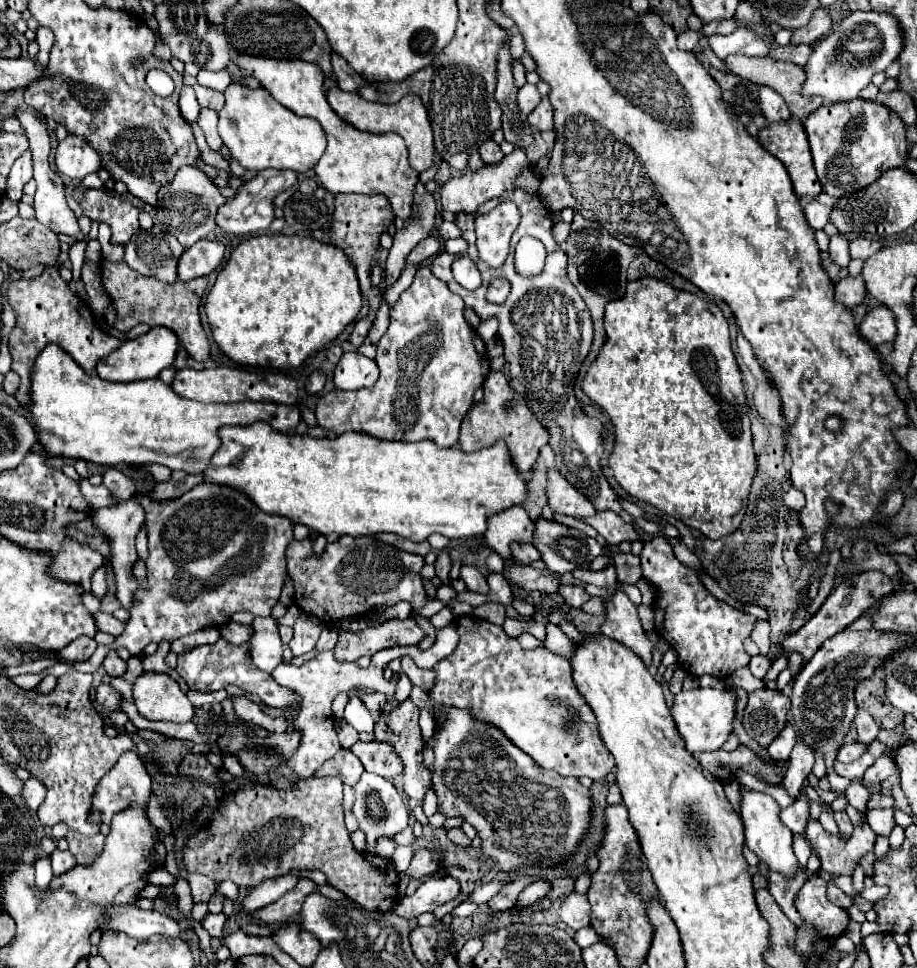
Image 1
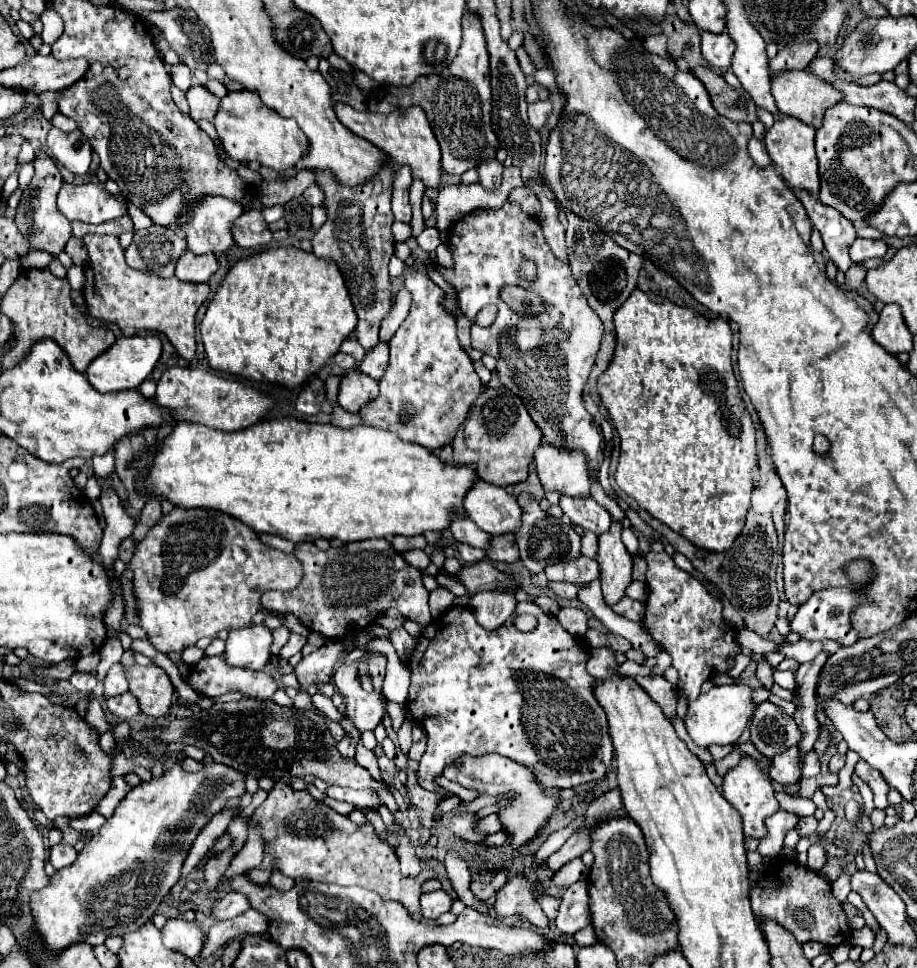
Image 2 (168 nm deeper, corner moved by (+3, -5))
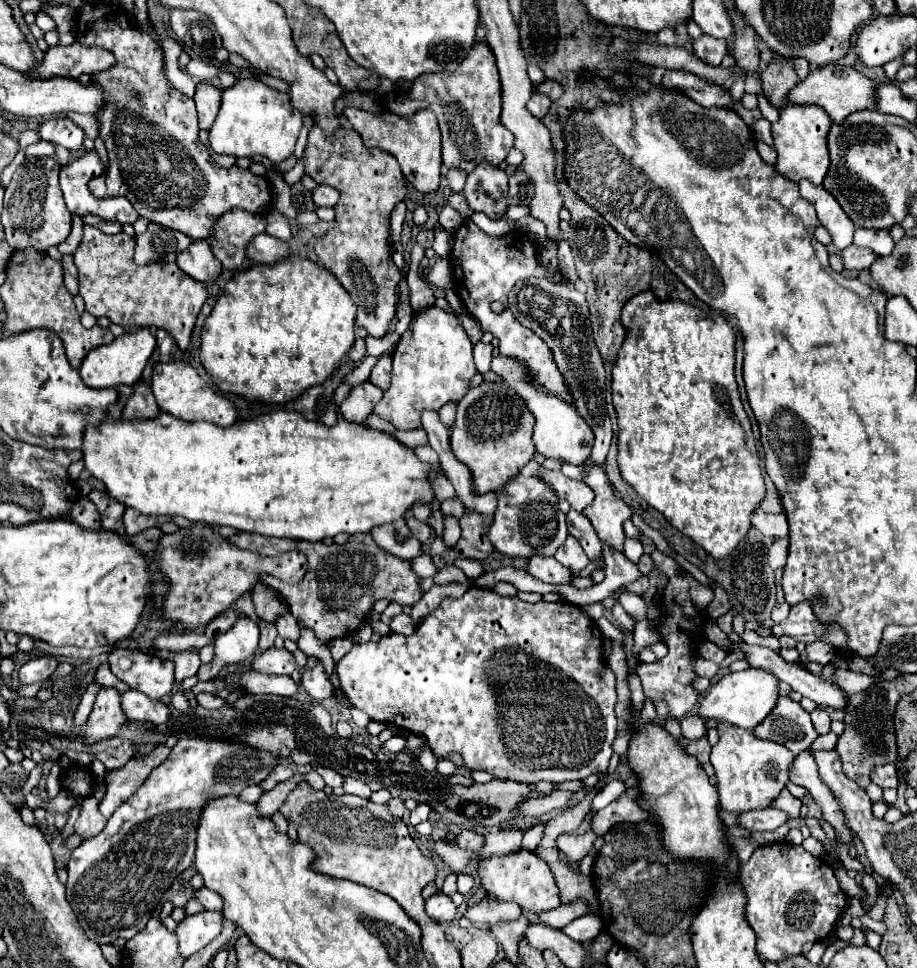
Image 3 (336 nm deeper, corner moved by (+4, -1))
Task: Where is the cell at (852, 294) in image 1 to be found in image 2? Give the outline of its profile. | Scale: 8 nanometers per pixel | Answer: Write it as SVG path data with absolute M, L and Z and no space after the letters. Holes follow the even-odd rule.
M852 264L850 270L846 272L846 288L852 290L852 292L856 292L856 290L862 286L864 276L866 276L866 270L860 268L858 264Z

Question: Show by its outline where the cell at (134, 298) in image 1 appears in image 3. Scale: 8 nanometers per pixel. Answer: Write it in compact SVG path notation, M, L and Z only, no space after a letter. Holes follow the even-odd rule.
M85 226L83 240L73 258L79 268L79 294L85 300L87 312L97 318L107 316L113 324L119 324L125 330L143 326L165 328L175 338L177 346L185 350L197 314L209 296L205 284L187 276L175 262L137 266L133 250L135 240L125 232L107 236L95 226Z

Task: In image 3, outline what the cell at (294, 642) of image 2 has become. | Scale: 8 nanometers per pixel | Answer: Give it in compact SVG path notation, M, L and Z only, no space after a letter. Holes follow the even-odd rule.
M285 610L283 614L279 614L279 618L275 620L275 628L277 628L279 636L285 638L285 640L295 642L295 640L299 638L299 626L297 626L297 620L291 616L289 610Z

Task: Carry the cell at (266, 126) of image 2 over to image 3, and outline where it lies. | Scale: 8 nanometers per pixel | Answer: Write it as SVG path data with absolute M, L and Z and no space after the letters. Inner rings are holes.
M243 78L223 90L219 114L209 128L209 144L217 154L265 156L277 164L293 154L301 126L301 112L291 104L289 94L273 90L257 78Z

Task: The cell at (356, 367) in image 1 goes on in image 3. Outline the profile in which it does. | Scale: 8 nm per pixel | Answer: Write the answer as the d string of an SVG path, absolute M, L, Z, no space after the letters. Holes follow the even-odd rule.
M369 382L355 386L351 390L351 394L339 406L343 420L365 426L367 416L373 412L373 406L381 400L381 396L383 396L383 390Z

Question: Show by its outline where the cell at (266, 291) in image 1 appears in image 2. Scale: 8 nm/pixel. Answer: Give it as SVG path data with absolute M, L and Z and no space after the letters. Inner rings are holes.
M270 248L238 260L218 286L200 322L200 334L212 368L254 380L278 382L288 388L302 384L340 350L342 340L356 328L356 310L338 264L300 248Z

